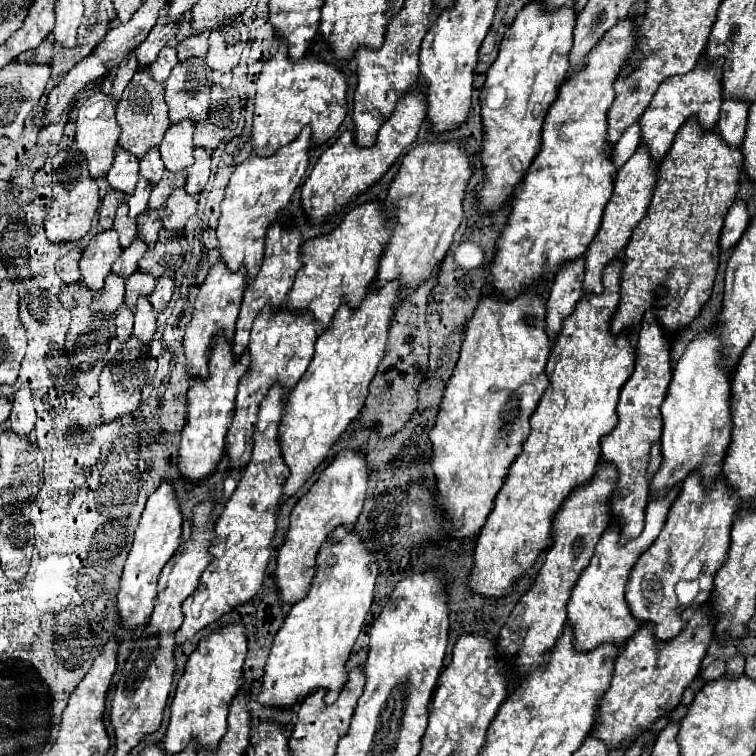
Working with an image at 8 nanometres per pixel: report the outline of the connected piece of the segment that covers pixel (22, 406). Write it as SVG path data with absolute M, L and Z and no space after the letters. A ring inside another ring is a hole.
M20 386L16 392L16 398L12 400L12 412L10 412L10 430L18 436L28 436L34 430L36 424L36 410L32 404L30 388Z

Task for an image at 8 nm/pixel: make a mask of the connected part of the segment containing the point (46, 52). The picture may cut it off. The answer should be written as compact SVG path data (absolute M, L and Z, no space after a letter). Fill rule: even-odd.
M50 34L38 48L34 48L34 50L28 50L28 52L24 52L24 54L20 54L18 58L16 58L16 62L20 62L20 64L50 64L52 62L52 56L54 56L54 36Z

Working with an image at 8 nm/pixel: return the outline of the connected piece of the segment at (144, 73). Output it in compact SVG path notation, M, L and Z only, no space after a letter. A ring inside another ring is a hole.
M138 68L136 76L124 90L118 106L116 106L116 120L120 126L120 148L134 154L136 158L142 158L148 150L158 148L160 140L164 138L170 120L168 120L168 106L164 104L164 86L154 82L148 68Z

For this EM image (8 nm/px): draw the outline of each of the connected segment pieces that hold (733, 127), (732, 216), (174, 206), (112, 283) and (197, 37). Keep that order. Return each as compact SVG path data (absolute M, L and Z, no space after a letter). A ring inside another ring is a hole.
M728 98L722 102L718 130L728 144L732 144L732 146L742 144L746 118L748 118L748 102L744 102L740 98Z
M736 200L724 220L724 228L722 228L722 236L720 236L720 248L732 248L742 232L748 226L748 208L744 204L744 200Z
M174 190L166 202L166 212L164 212L164 228L172 232L184 230L186 222L190 216L196 214L196 202L192 196L186 194L186 190Z
M110 272L104 280L104 288L94 296L92 302L92 312L106 312L114 314L116 308L124 303L125 299L125 280ZM112 310L112 312L110 312Z
M194 34L194 36L186 38L184 42L180 42L176 46L176 50L178 50L178 60L180 62L186 62L192 56L204 58L206 56L206 50L208 50L208 40L206 40L204 34Z

